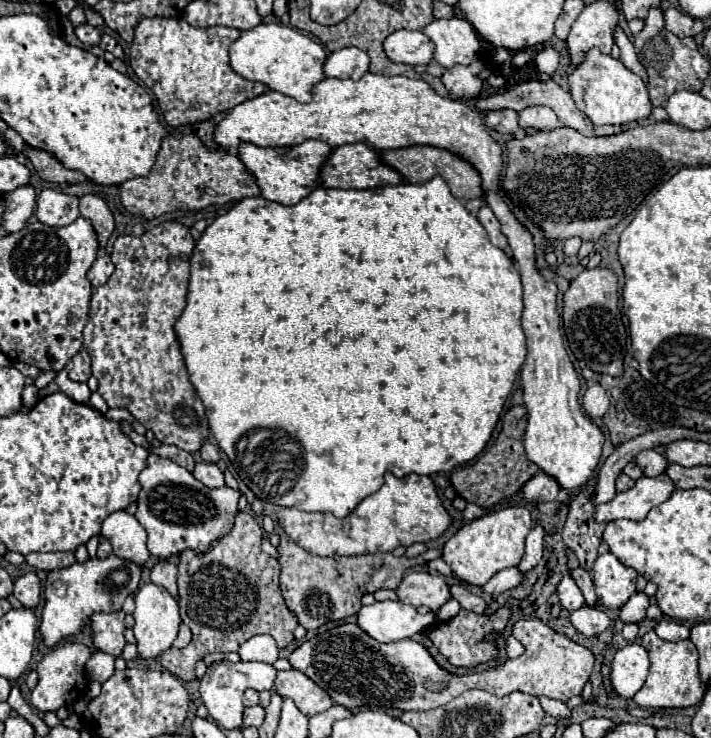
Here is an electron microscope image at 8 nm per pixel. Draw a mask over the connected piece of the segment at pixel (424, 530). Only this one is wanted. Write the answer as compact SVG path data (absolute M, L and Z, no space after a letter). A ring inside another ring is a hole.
M391 472L385 474L385 484L371 496L367 496L349 516L335 518L331 512L303 512L297 508L279 508L277 510L277 522L281 528L305 550L309 550L315 556L361 556L361 554L375 554L375 552L393 552L397 546L411 546L415 542L429 542L437 540L451 524L449 514L445 512L437 492L435 484L429 476L409 474L405 478L397 478Z

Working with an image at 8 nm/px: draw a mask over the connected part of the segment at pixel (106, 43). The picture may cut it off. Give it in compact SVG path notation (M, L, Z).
M103 34L99 48L101 48L101 50L109 50L109 52L111 52L115 58L121 58L121 60L123 60L123 48L119 46L119 42L117 42L113 36Z

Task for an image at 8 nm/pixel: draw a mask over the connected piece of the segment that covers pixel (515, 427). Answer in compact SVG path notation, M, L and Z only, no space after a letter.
M525 406L509 408L507 414L503 416L503 430L497 436L493 448L489 448L489 452L483 452L475 462L471 462L467 466L461 466L461 468L455 468L451 472L449 480L463 500L473 502L473 504L489 510L495 504L499 504L503 498L509 498L515 492L519 492L523 488L523 484L539 472L539 466L529 462L529 458L525 454L525 446L523 446L525 428L527 428Z

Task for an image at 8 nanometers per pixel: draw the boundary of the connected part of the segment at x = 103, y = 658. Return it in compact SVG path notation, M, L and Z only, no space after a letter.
M95 652L85 665L85 674L90 681L105 684L115 672L115 658L105 652Z

